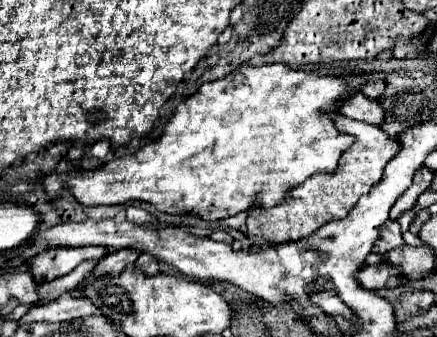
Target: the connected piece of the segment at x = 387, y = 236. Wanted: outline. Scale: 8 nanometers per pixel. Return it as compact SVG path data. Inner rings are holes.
M388 220L382 228L380 228L380 238L376 240L372 252L380 252L380 254L386 254L388 250L394 250L396 246L406 246L404 238L402 238L402 232L400 232L400 226L396 220Z

